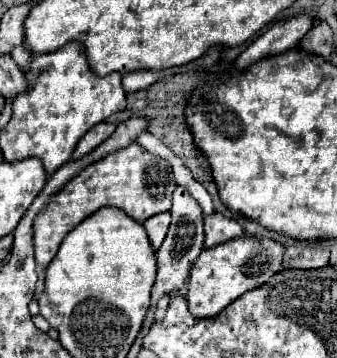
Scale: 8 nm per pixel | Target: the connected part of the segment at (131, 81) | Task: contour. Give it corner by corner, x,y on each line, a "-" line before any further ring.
131,73
131,75
125,75
123,77
123,89
127,93
135,93
135,91
141,91
145,87
149,87
149,81
157,81
157,73

